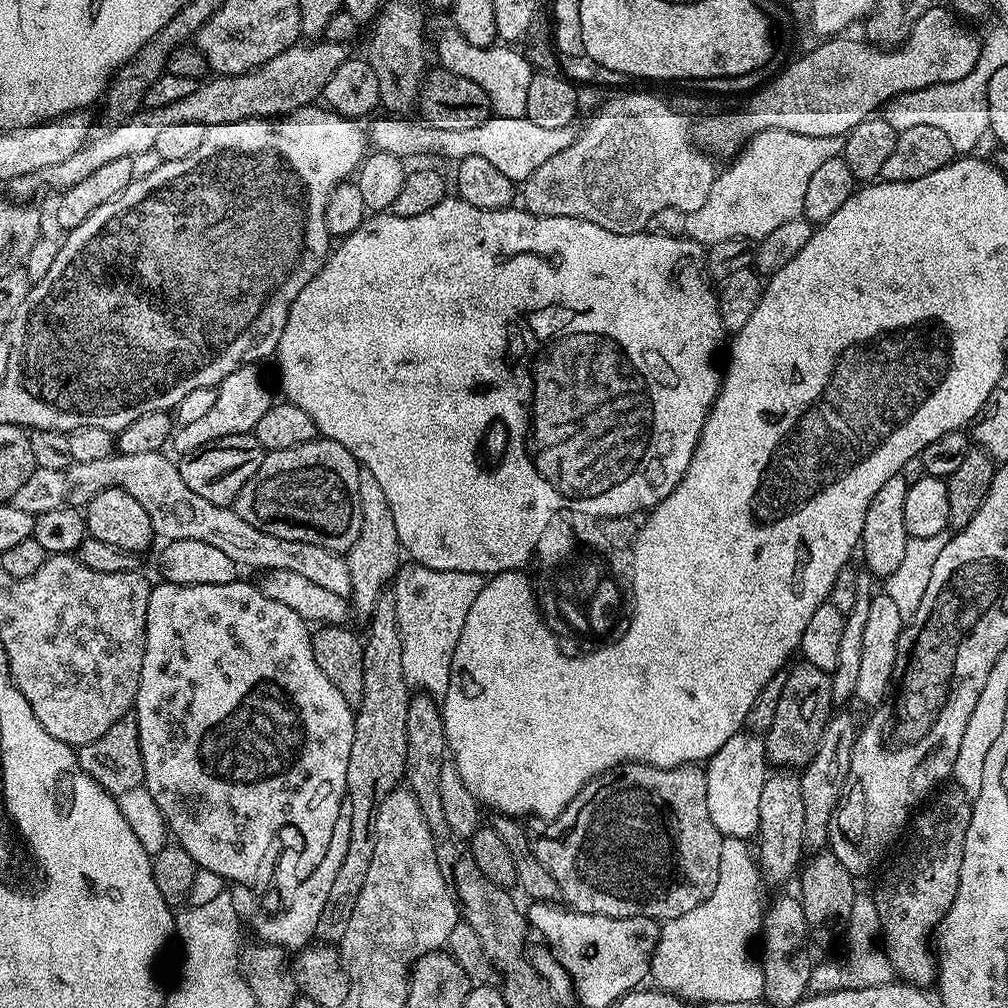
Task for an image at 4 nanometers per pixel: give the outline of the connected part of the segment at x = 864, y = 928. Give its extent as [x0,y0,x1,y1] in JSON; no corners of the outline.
[812,895,893,993]

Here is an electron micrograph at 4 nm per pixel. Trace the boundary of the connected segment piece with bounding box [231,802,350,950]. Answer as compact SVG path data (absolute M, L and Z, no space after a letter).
M347 802L341 806L338 810L338 822L334 822L334 834L330 838L330 846L326 850L326 854L323 856L323 863L319 866L311 865L308 875L308 883L304 884L303 890L296 892L294 908L290 914L279 915L278 917L267 917L259 915L255 907L251 908L252 900L248 896L244 896L245 889L240 886L233 887L231 889L232 901L234 902L234 910L238 913L241 921L248 922L252 920L252 924L256 927L256 932L261 941L265 944L276 944L279 948L285 950L303 950L308 947L310 941L316 935L316 927L318 926L318 918L322 914L322 906L326 906L326 897L329 896L332 889L334 878L338 874L338 869L342 867L343 860L346 859L346 849L350 847L350 806Z

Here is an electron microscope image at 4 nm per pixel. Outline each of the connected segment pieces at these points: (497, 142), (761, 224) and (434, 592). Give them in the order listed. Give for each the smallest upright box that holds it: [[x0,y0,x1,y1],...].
[[370,114,578,182],[684,128,844,246],[390,562,485,698]]

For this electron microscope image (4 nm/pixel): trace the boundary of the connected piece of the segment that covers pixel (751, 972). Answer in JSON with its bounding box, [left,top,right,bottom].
[650,836,764,1006]

